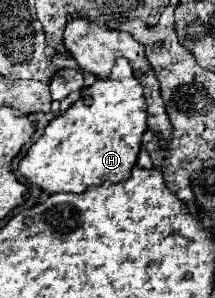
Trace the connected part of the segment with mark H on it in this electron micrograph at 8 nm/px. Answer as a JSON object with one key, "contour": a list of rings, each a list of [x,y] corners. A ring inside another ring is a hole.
{"contour":[[[118,58],[116,76],[96,80],[82,90],[82,96],[44,130],[42,138],[30,146],[18,170],[44,192],[82,194],[90,186],[122,182],[138,160],[142,134],[146,132],[146,100],[142,86],[126,58]]]}

